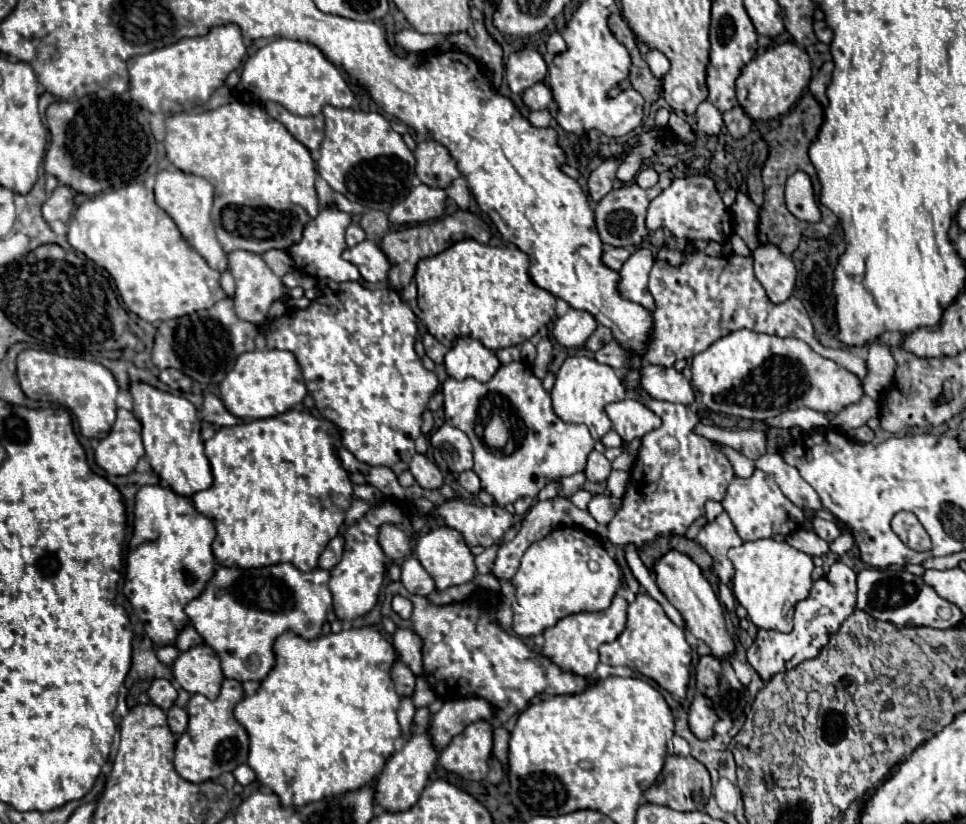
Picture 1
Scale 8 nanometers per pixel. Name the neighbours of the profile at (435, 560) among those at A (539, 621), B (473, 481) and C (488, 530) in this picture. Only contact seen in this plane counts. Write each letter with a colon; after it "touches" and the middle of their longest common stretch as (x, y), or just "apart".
A: apart
B: apart
C: touches (460, 534)

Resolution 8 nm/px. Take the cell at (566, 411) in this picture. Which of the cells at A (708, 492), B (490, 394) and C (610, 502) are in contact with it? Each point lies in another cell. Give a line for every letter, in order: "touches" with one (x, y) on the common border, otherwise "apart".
A: touches (623, 385)
B: touches (569, 422)
C: apart

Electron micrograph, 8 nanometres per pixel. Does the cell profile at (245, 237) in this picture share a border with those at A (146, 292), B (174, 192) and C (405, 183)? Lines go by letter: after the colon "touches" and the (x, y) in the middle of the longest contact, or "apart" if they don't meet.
A: apart
B: touches (212, 202)
C: touches (315, 168)

